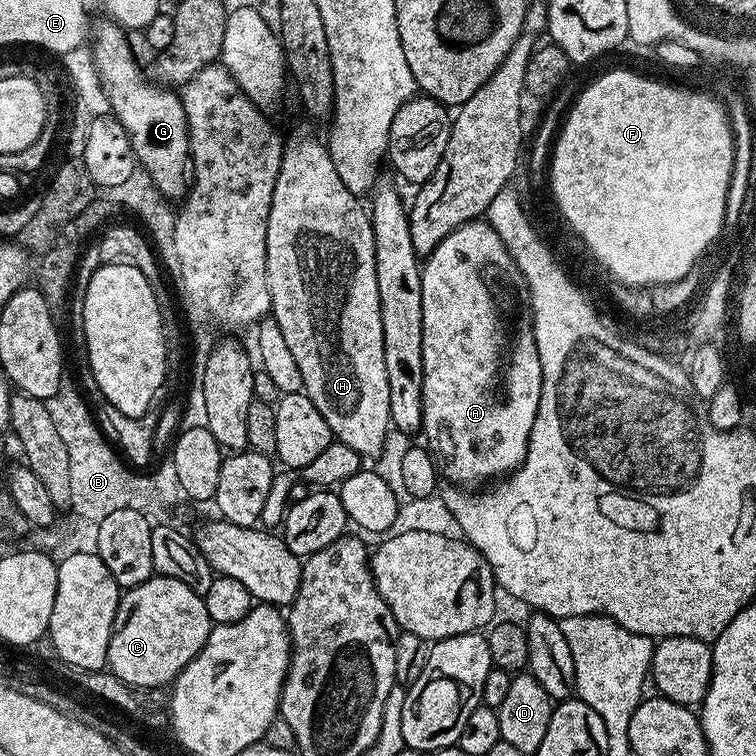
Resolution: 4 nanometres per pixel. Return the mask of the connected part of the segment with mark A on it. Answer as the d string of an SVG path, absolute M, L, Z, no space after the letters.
M483 219L472 220L458 226L438 244L435 250L423 261L420 270L422 282L422 436L425 436L427 447L441 461L443 471L456 486L480 486L485 482L495 481L516 471L526 458L530 442L530 430L534 430L534 418L538 414L540 395L542 394L542 366L536 349L536 339L532 329L532 314L525 291L524 276L518 270L514 258L508 253L501 236Z

